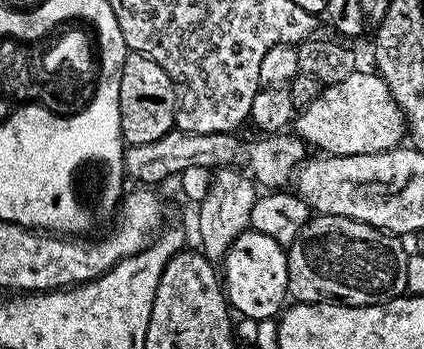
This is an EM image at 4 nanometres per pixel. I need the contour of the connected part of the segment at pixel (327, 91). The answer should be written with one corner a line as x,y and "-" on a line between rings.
357,69
350,73
344,81
332,86
325,86
321,90
318,101
303,108
295,116
294,133
303,139
309,148
317,147
320,153
334,155
373,155
383,151
393,151
401,146
406,139
406,120
400,111
400,106
394,101
390,89
384,84
384,78
371,70

